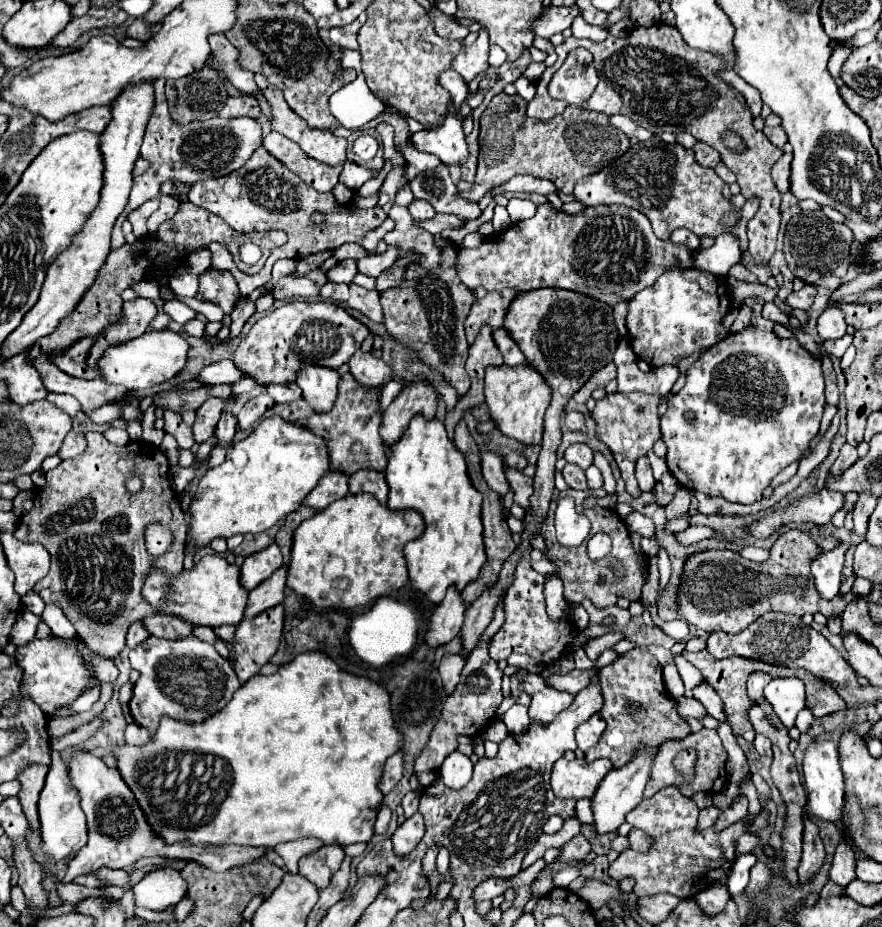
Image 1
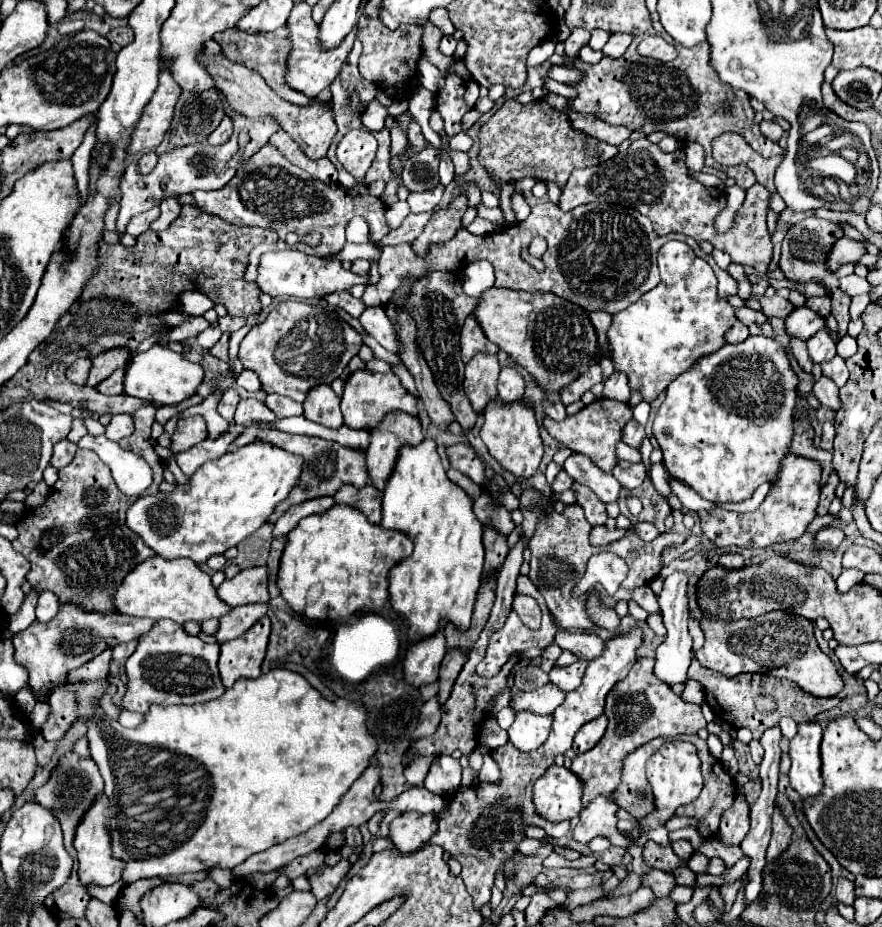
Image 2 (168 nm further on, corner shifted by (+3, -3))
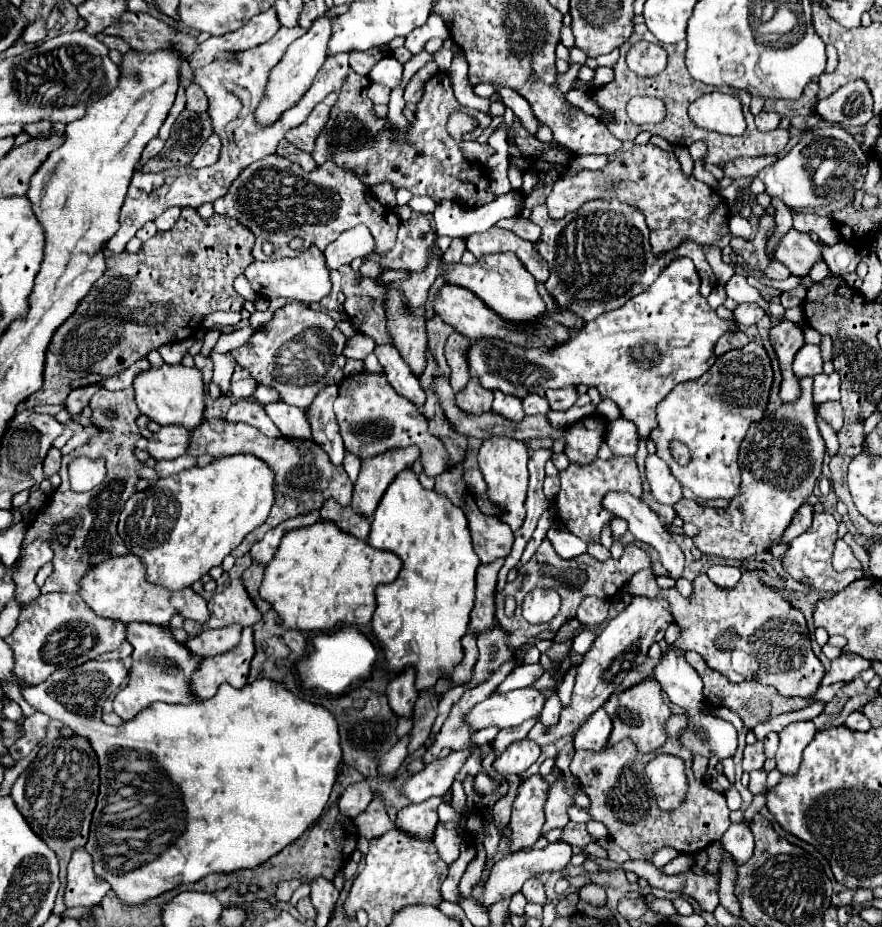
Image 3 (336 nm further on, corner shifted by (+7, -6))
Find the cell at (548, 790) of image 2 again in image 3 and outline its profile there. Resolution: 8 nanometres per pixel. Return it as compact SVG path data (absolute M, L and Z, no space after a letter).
M534 774L530 778L524 778L518 786L516 800L512 804L510 814L510 852L526 850L534 846L534 842L540 836L542 824L544 824L544 798L548 782L542 780L540 774Z

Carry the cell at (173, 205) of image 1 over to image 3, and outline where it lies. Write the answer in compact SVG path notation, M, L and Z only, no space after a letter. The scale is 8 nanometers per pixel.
M168 208L164 214L160 214L154 220L154 224L158 226L158 230L170 230L176 224L178 216L180 216L180 208Z

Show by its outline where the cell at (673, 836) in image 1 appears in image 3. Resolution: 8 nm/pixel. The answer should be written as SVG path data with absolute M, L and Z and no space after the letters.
M660 754L646 766L646 776L652 782L658 806L662 810L674 810L686 794L686 776L684 762L676 756Z

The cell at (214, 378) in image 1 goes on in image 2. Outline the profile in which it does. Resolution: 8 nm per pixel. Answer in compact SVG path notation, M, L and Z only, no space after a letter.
M242 371L240 377L236 377L236 383L240 387L244 387L246 391L258 391L260 389L260 381L252 371Z

